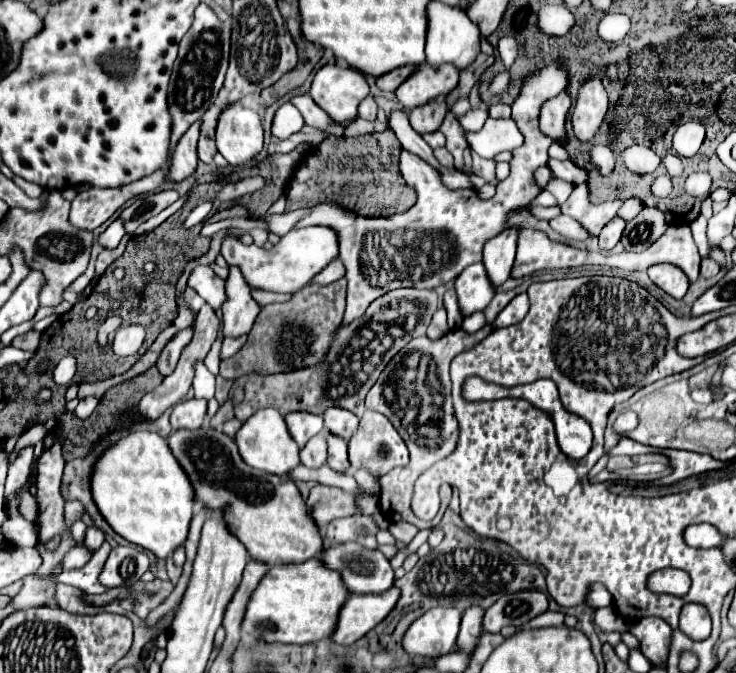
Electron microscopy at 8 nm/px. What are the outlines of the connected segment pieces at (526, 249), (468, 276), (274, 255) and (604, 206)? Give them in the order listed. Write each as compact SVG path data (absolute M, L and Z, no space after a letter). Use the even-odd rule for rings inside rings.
M519 228L517 236L517 258L511 272L511 278L529 276L537 270L555 270L555 268L575 268L583 264L599 264L603 254L577 250L573 246L553 242L547 238L545 232Z
M481 262L471 264L461 272L461 276L455 280L455 292L459 312L463 312L463 316L483 310L495 296L495 288L491 286Z
M309 226L309 228L299 228L299 230L287 232L285 236L281 236L279 244L275 244L271 250L259 248L255 244L245 246L239 242L239 238L227 236L227 240L223 242L221 254L229 266L237 266L241 270L245 282L251 288L293 294L299 288L307 286L313 280L313 276L317 276L339 254L339 244L337 244L337 236L331 228Z
M575 186L573 194L561 204L561 212L575 218L591 236L597 236L601 228L617 214L623 200L607 200L601 204L591 204L587 186Z

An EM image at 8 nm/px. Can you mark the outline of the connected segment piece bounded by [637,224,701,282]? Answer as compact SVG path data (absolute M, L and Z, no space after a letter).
M669 226L667 232L645 252L637 254L637 270L647 270L657 262L669 262L679 266L691 282L699 278L699 262L701 256L691 236L691 228L683 226Z

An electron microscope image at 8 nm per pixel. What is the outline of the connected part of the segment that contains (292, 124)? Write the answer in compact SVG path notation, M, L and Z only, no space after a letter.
M285 102L275 112L275 118L273 118L273 124L271 124L271 134L275 138L285 140L285 138L289 138L294 133L297 133L301 126L303 126L301 114L297 112L297 108L291 102Z

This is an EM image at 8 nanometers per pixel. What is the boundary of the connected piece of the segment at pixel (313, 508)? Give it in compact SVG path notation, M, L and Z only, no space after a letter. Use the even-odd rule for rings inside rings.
M317 484L315 488L311 488L305 504L309 508L309 516L313 516L313 520L317 522L317 528L321 532L323 532L323 528L327 528L327 524L331 520L359 514L359 506L357 506L353 494L349 494L341 488L331 488L331 486L323 486L323 484Z

